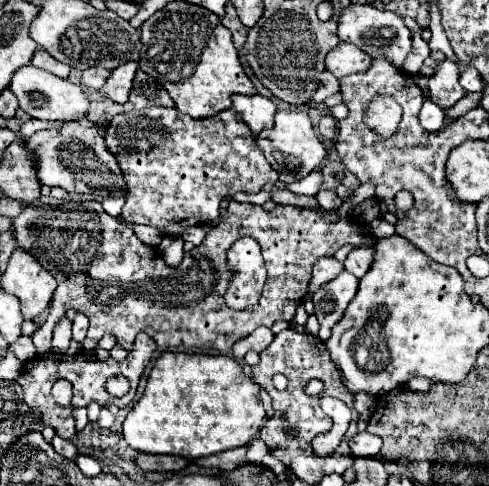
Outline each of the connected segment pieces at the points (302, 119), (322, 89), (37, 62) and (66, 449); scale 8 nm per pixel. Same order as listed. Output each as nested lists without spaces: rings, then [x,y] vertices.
[[[279,110],[275,114],[275,126],[259,132],[255,136],[255,144],[279,174],[289,174],[297,180],[305,178],[309,172],[319,168],[327,156],[327,150],[319,140],[319,136],[315,134],[309,116],[297,110]]]
[[[327,70],[323,74],[319,74],[319,88],[317,88],[313,100],[315,102],[323,102],[327,96],[337,94],[337,92],[339,92],[339,80]]]
[[[37,50],[37,52],[33,54],[31,64],[37,66],[37,68],[41,68],[41,70],[47,70],[47,72],[51,72],[51,74],[55,74],[55,76],[63,76],[63,78],[67,78],[67,76],[69,76],[69,70],[71,70],[67,64],[51,58],[51,54],[47,54],[45,50]]]
[[[54,436],[51,444],[53,448],[55,448],[55,451],[61,454],[61,456],[73,461],[75,460],[78,449],[71,441],[59,438],[59,436]]]

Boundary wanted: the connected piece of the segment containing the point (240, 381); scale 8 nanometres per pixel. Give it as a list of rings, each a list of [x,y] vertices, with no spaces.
[[[163,352],[149,372],[143,396],[131,408],[123,422],[123,438],[139,452],[179,454],[189,460],[211,456],[235,446],[249,444],[264,425],[266,411],[259,400],[259,388],[245,374],[235,358],[217,354]]]

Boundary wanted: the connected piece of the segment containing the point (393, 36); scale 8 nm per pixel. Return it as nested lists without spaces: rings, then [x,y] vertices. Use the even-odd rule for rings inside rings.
[[[351,4],[347,10],[343,10],[343,14],[339,16],[337,34],[341,40],[355,44],[373,58],[387,58],[399,70],[403,68],[403,60],[411,50],[411,32],[403,24],[403,18],[389,10],[377,10],[371,4]]]

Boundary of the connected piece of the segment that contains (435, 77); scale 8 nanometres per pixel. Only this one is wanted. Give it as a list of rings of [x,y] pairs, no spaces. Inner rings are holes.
[[[451,58],[439,62],[435,72],[429,76],[429,92],[431,100],[441,106],[453,106],[459,98],[465,96],[465,90],[459,84],[459,64]]]

